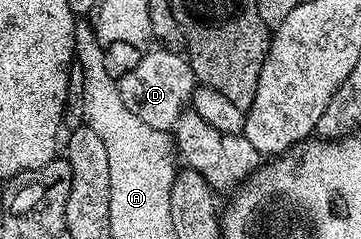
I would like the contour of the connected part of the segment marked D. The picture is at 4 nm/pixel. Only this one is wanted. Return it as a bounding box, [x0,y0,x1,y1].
[117,46,196,134]

